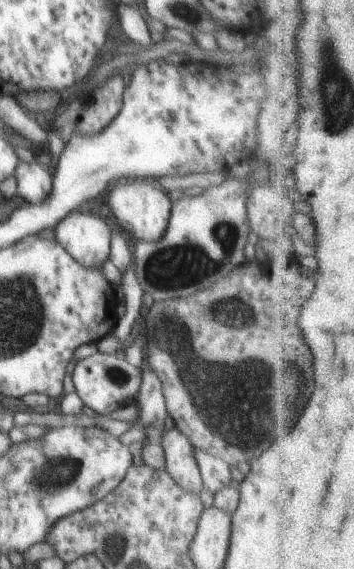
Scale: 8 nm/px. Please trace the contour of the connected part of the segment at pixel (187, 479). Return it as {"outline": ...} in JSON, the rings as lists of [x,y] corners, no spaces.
{"outline":[[[174,427],[163,433],[160,443],[165,452],[164,469],[184,490],[199,495],[203,480],[189,438]]]}

